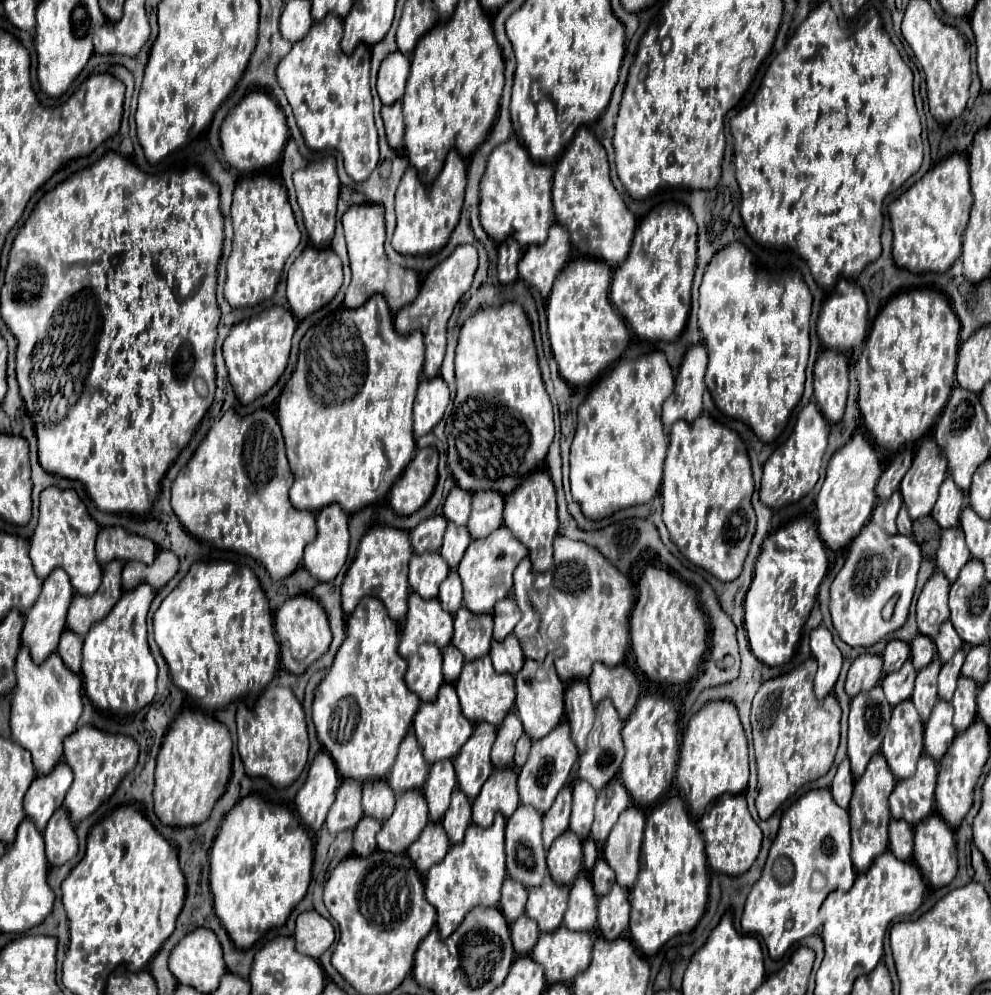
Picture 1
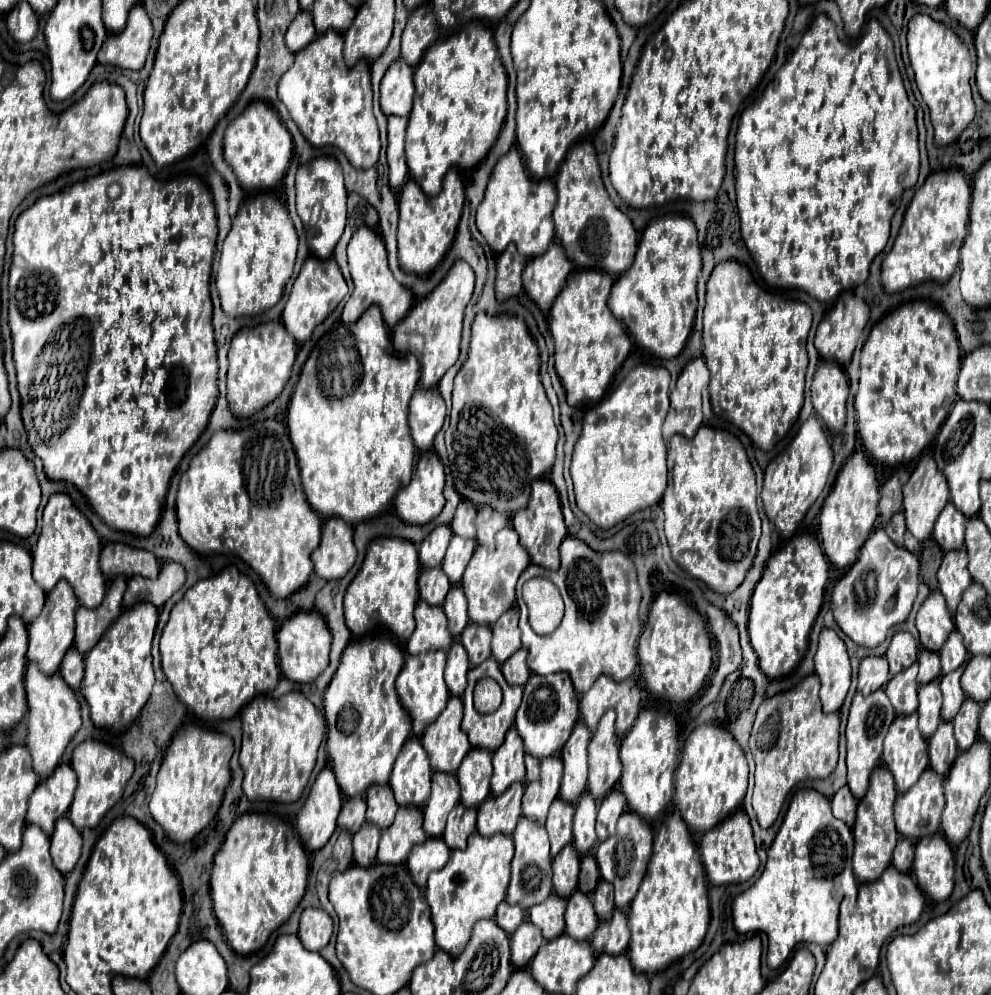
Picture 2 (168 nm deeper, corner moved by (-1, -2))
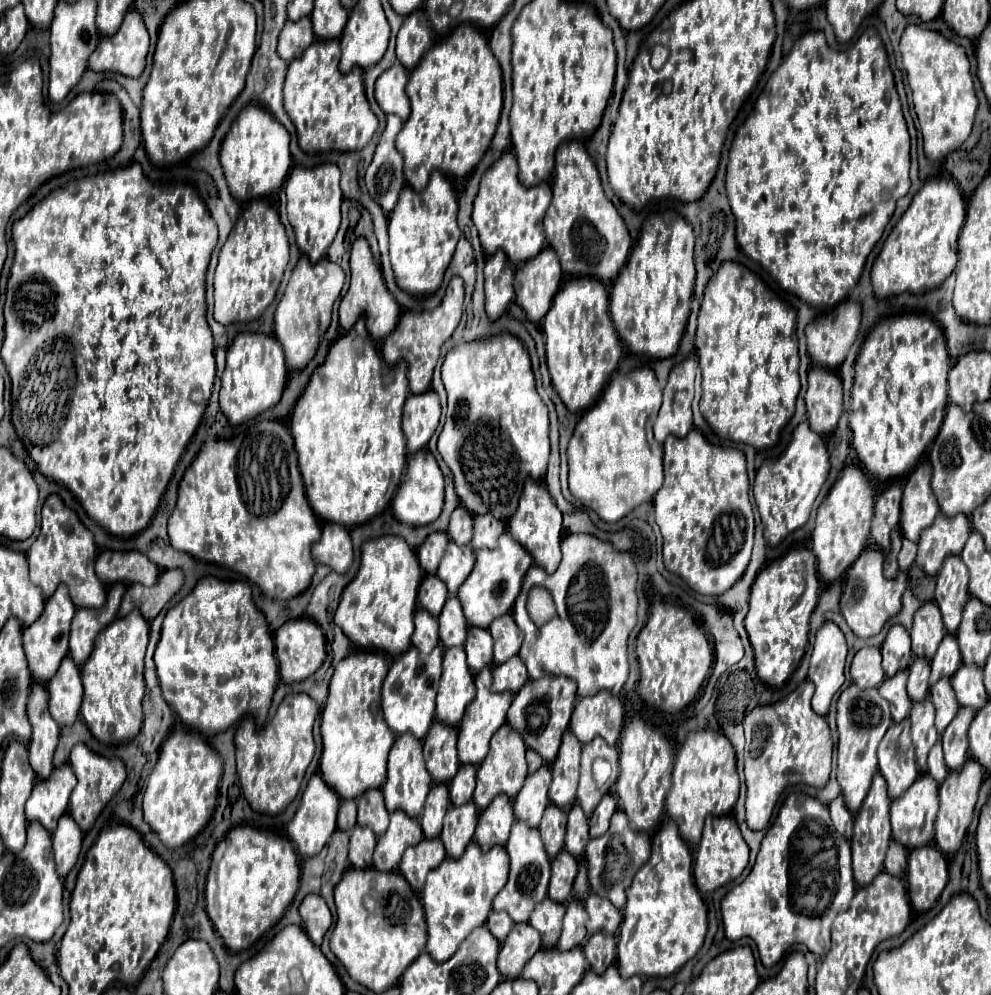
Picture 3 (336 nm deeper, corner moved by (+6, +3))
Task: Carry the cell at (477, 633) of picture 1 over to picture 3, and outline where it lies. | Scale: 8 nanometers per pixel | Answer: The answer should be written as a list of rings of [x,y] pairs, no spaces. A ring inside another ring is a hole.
[[[470,628],[468,630],[468,640],[464,644],[466,656],[468,656],[468,666],[474,674],[484,670],[484,666],[492,666],[492,636],[488,630],[480,628]]]

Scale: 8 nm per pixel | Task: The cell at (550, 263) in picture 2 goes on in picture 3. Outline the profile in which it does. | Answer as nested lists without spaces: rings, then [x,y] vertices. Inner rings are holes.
[[[544,248],[536,258],[520,264],[514,274],[516,304],[526,312],[530,322],[540,322],[560,290],[562,268],[558,254]]]

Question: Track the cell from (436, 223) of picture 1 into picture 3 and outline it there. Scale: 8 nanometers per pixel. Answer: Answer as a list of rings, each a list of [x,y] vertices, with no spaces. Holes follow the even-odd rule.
[[[440,172],[432,174],[428,186],[422,192],[414,192],[410,186],[406,186],[400,192],[400,202],[396,204],[392,218],[388,218],[390,220],[388,234],[394,278],[404,292],[412,296],[430,296],[440,288],[444,272],[460,240],[456,214],[458,214],[456,192]]]

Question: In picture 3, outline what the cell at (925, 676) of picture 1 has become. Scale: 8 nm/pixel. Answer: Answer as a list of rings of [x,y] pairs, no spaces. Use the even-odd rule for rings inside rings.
[[[928,698],[926,702],[914,702],[910,712],[910,724],[912,724],[912,744],[916,752],[916,762],[920,766],[920,772],[926,774],[926,758],[932,746],[940,740],[940,734],[934,726],[934,704]]]

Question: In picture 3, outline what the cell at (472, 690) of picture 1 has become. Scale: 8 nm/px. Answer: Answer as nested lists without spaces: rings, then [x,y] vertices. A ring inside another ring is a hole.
[[[484,668],[482,672],[476,674],[476,690],[478,690],[476,700],[468,706],[466,716],[460,724],[460,732],[458,732],[458,760],[460,760],[460,764],[472,764],[472,766],[480,766],[480,762],[488,754],[490,738],[506,722],[506,712],[512,702],[512,694],[508,694],[508,692],[500,694],[500,692],[492,690],[492,670],[490,668]]]

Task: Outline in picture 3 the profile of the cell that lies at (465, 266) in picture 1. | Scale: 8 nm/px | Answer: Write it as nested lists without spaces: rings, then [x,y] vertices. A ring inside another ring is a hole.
[[[452,278],[448,284],[446,296],[442,304],[434,310],[426,310],[422,314],[416,312],[404,312],[396,330],[388,334],[388,338],[382,344],[382,356],[388,364],[398,364],[398,360],[404,360],[408,366],[408,382],[410,382],[410,392],[412,394],[424,394],[424,390],[430,388],[432,382],[432,372],[440,356],[442,344],[452,336],[454,328],[460,322],[462,316],[462,302],[464,302],[464,284],[460,278]]]

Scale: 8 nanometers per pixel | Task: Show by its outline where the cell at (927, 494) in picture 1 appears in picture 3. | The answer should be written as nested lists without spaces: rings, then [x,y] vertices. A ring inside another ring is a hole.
[[[920,462],[904,484],[900,532],[912,542],[918,542],[922,530],[932,526],[936,514],[940,512],[936,496],[930,488],[930,478],[930,466],[926,462]]]

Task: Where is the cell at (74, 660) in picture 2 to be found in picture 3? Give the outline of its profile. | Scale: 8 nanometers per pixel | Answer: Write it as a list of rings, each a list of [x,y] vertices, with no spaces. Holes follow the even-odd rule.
[[[66,656],[54,674],[54,678],[46,684],[50,694],[50,714],[60,726],[70,726],[78,720],[80,704],[82,704],[82,680],[80,670],[70,656]]]

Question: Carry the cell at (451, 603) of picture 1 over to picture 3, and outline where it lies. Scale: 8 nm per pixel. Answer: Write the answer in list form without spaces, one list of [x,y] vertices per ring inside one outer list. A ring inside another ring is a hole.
[[[450,596],[448,602],[444,604],[444,610],[438,616],[438,626],[440,626],[438,632],[444,648],[464,646],[468,634],[468,622],[462,614],[462,606],[456,596]]]

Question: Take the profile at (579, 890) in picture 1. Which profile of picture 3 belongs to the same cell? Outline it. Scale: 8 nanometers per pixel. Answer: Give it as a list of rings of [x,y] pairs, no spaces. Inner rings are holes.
[[[572,898],[566,904],[562,936],[560,936],[556,948],[572,950],[572,946],[582,946],[584,938],[586,938],[586,910],[584,910],[584,902],[578,900],[578,898]]]

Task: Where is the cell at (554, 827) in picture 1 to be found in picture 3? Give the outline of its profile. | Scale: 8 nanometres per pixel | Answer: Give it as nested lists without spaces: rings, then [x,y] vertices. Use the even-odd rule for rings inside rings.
[[[548,804],[540,822],[540,834],[550,858],[556,858],[556,854],[564,848],[564,832],[566,832],[566,810]]]

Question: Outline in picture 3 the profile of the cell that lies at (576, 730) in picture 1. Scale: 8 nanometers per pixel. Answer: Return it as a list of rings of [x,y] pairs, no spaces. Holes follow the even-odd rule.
[[[568,730],[562,738],[562,746],[556,760],[552,762],[552,784],[548,796],[554,806],[562,806],[564,810],[570,808],[576,800],[576,788],[580,778],[580,750],[582,744]]]

